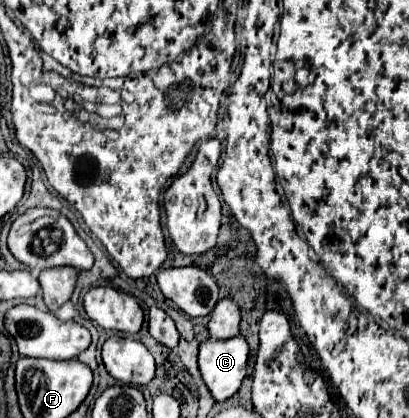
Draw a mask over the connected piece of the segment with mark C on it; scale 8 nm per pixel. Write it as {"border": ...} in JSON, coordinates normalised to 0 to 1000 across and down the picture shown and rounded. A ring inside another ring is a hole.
{"border":[[[589,801],[550,816],[506,811],[487,825],[487,883],[526,959],[575,945],[604,897],[609,830]]]}

